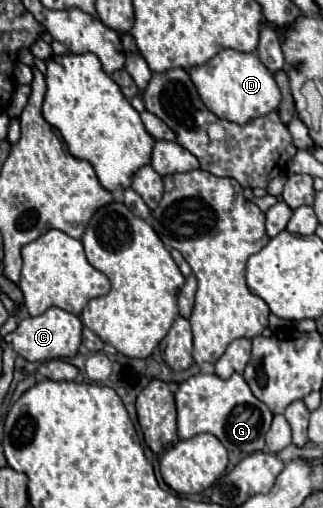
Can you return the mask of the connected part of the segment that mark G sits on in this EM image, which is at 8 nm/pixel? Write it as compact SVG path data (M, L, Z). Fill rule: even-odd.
M195 374L179 386L174 398L179 438L193 438L209 432L217 436L229 452L251 454L265 450L265 434L271 426L273 414L261 400L253 396L241 374L233 374L227 380L221 380L217 374Z

